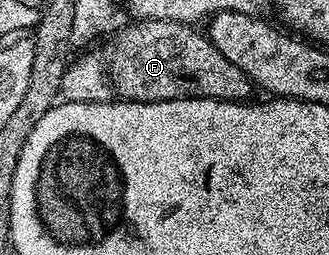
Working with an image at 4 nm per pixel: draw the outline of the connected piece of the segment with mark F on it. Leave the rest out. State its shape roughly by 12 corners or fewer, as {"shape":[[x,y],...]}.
{"shape":[[129,21],[106,69],[121,99],[244,100],[254,84],[195,25]]}

